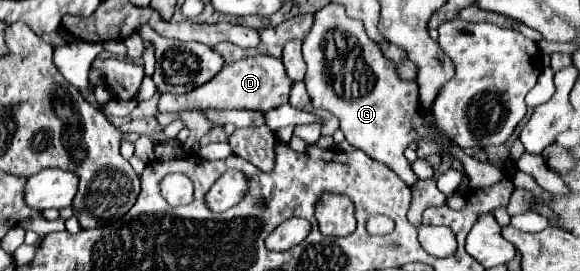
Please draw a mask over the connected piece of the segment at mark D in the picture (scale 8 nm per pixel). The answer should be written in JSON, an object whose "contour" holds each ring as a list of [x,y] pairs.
{"contour":[[[256,55],[240,59],[232,65],[224,65],[220,75],[212,79],[208,85],[190,91],[188,95],[160,95],[158,113],[180,113],[192,109],[254,109],[254,111],[270,111],[284,103],[288,103],[292,81],[288,79],[284,65],[280,59],[270,55]]]}

